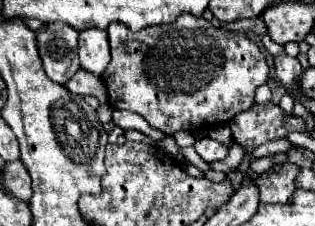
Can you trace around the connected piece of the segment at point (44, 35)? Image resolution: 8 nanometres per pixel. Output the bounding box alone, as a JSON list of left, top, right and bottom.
[36,23,78,85]

